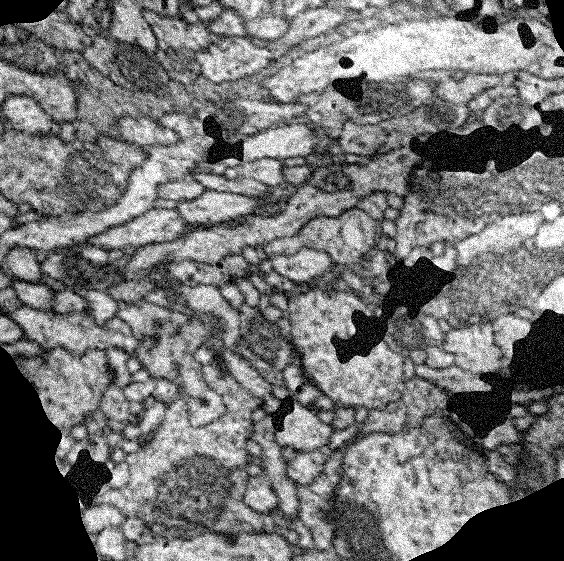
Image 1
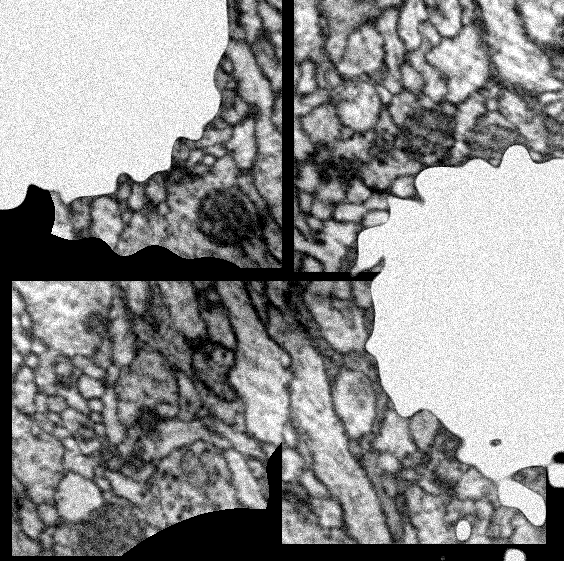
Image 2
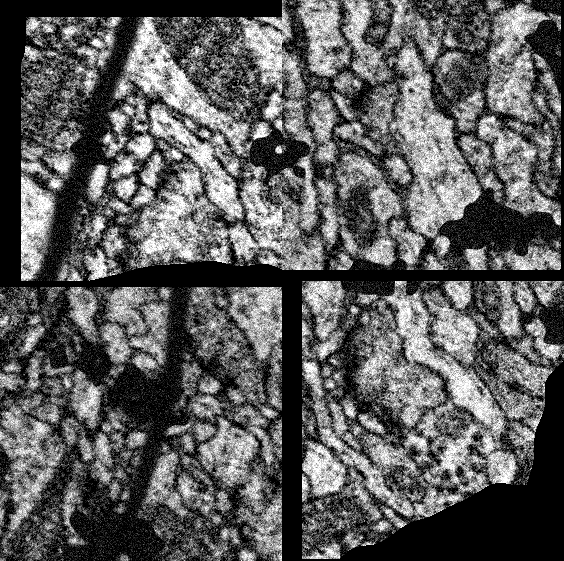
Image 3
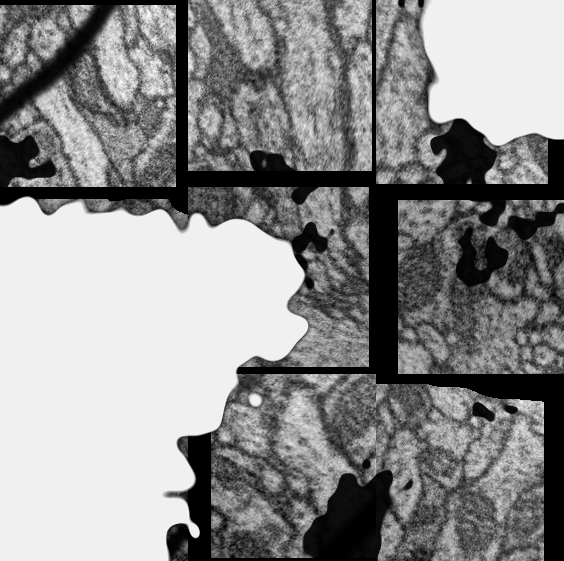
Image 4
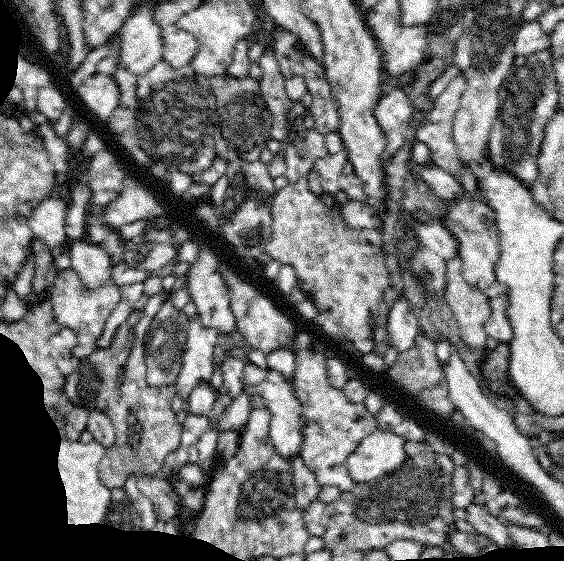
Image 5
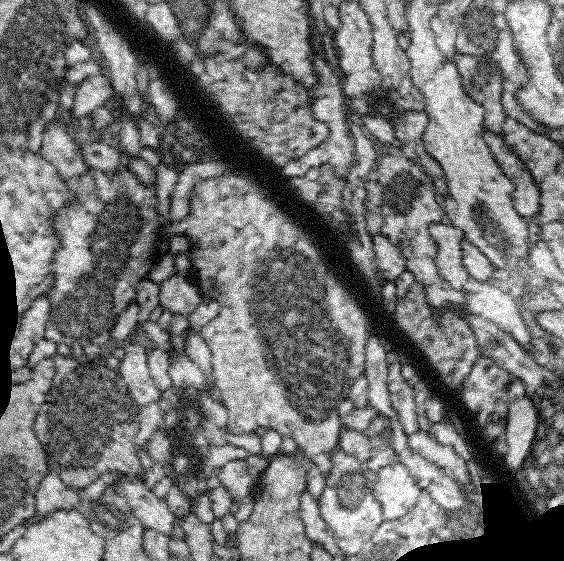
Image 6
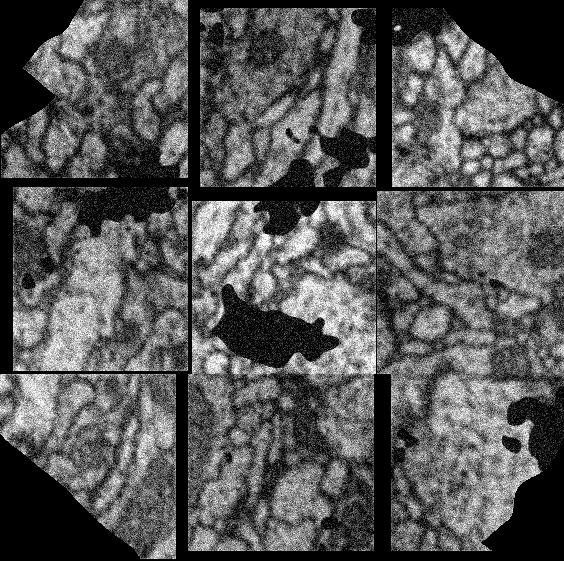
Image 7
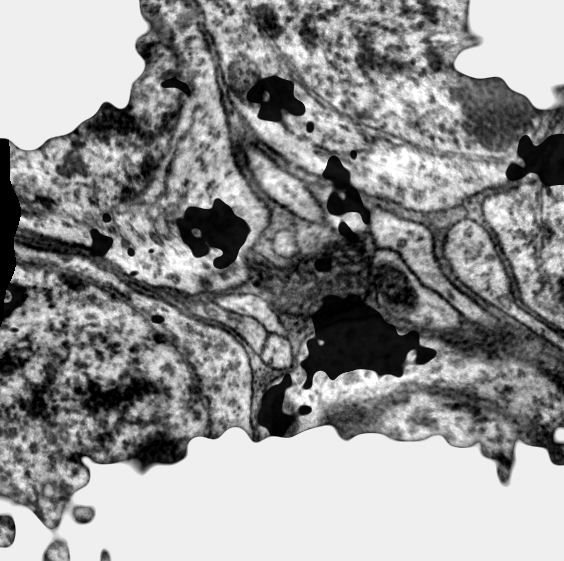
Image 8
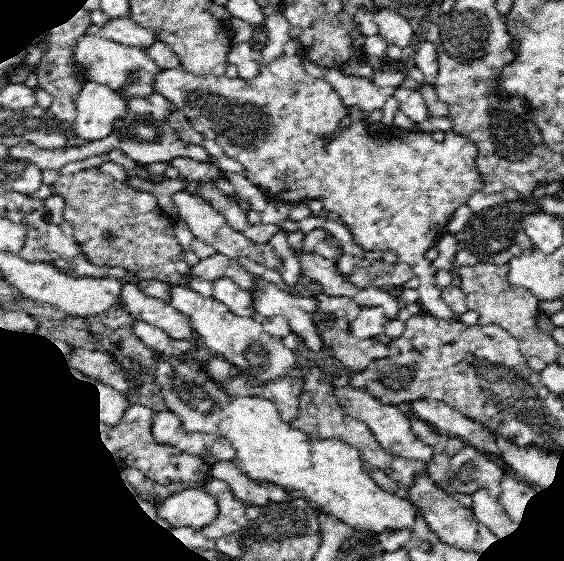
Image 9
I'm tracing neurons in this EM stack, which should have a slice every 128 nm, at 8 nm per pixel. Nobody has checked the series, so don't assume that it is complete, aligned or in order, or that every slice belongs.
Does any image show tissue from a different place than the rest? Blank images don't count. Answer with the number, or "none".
8

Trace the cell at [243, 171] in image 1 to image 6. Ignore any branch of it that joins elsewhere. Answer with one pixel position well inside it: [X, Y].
[391, 261]

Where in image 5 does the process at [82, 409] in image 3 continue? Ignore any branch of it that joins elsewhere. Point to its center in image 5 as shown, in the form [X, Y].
[207, 289]

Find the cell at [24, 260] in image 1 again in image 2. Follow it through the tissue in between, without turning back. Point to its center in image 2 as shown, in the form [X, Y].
[78, 496]

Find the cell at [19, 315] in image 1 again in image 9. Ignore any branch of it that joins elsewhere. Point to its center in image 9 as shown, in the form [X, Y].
[394, 189]

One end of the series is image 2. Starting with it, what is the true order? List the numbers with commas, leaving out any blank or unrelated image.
2, 5, 4, 3, 6, 9, 7, 1

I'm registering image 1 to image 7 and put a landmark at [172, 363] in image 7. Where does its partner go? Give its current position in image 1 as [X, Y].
[397, 149]

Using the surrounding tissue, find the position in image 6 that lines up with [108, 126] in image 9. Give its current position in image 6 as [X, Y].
[405, 468]

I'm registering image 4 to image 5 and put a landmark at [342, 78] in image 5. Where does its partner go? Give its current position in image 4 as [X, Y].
[311, 166]

